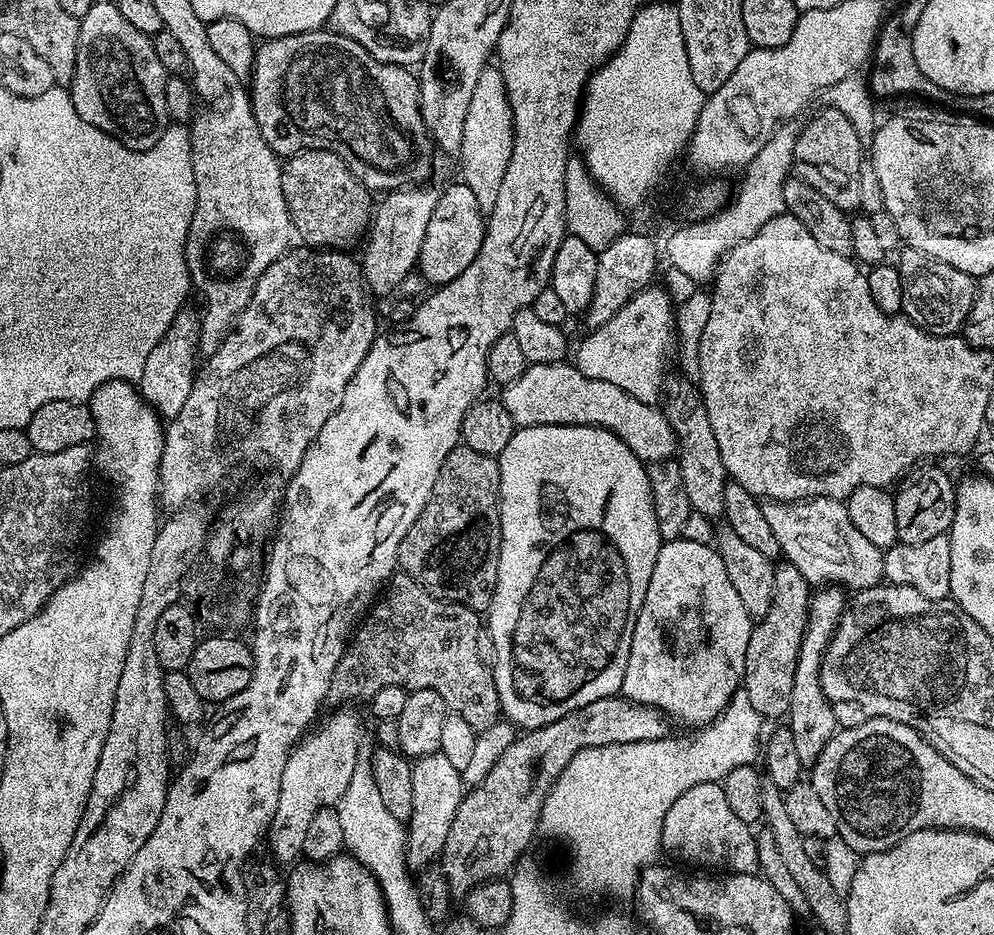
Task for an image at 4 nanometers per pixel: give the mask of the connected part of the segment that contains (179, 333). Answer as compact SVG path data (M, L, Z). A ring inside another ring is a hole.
M181 310L176 315L170 330L166 330L166 334L162 334L162 342L158 342L158 346L154 346L154 350L150 350L150 358L146 358L146 366L138 381L140 395L143 396L145 404L149 404L157 416L165 421L172 420L178 414L178 410L182 410L182 405L185 404L186 398L190 398L190 390L196 381L198 371L196 356L198 357L200 352L200 317L195 311L188 311Z

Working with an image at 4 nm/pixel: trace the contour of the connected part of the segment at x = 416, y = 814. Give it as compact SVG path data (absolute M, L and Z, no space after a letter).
M440 751L417 756L412 760L412 781L414 802L406 822L406 862L409 869L423 870L439 861L440 852L446 846L446 834L450 834L450 822L454 822L454 814L458 814L458 806L466 787L460 771Z

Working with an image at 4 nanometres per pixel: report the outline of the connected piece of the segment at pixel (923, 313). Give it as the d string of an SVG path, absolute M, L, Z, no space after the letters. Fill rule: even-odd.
M905 247L900 254L898 267L902 278L903 315L913 320L919 328L927 330L931 336L950 336L959 333L968 321L968 315L974 306L977 281L970 274L938 258L930 258L913 248Z

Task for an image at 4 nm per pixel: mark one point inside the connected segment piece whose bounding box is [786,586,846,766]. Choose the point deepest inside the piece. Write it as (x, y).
(810, 717)

